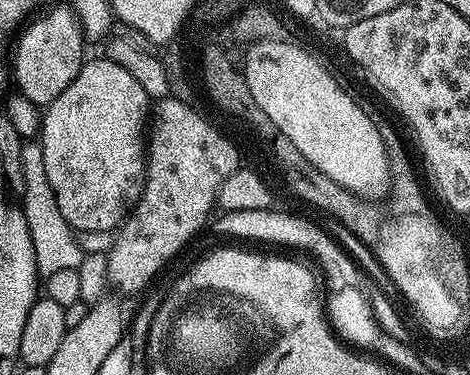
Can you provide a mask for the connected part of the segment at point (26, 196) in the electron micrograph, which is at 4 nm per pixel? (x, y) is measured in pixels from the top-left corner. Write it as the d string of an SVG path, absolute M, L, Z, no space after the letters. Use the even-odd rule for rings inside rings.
M36 140L24 142L21 163L25 174L21 210L26 219L26 225L29 226L30 240L33 241L34 261L40 276L46 277L56 271L63 271L63 269L80 268L82 259L85 259L85 253L78 243L74 230L61 216L61 209L57 206L57 199L49 184L49 177L46 176L42 144Z

